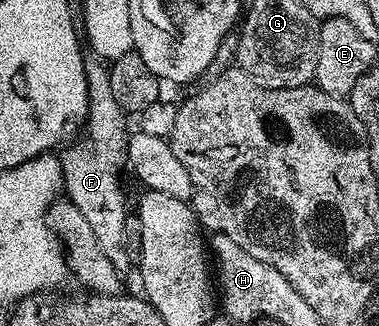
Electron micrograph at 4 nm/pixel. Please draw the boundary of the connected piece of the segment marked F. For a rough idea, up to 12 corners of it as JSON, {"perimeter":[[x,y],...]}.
{"perimeter":[[87,68],[87,139],[64,149],[63,190],[121,272],[129,130],[110,69]]}

